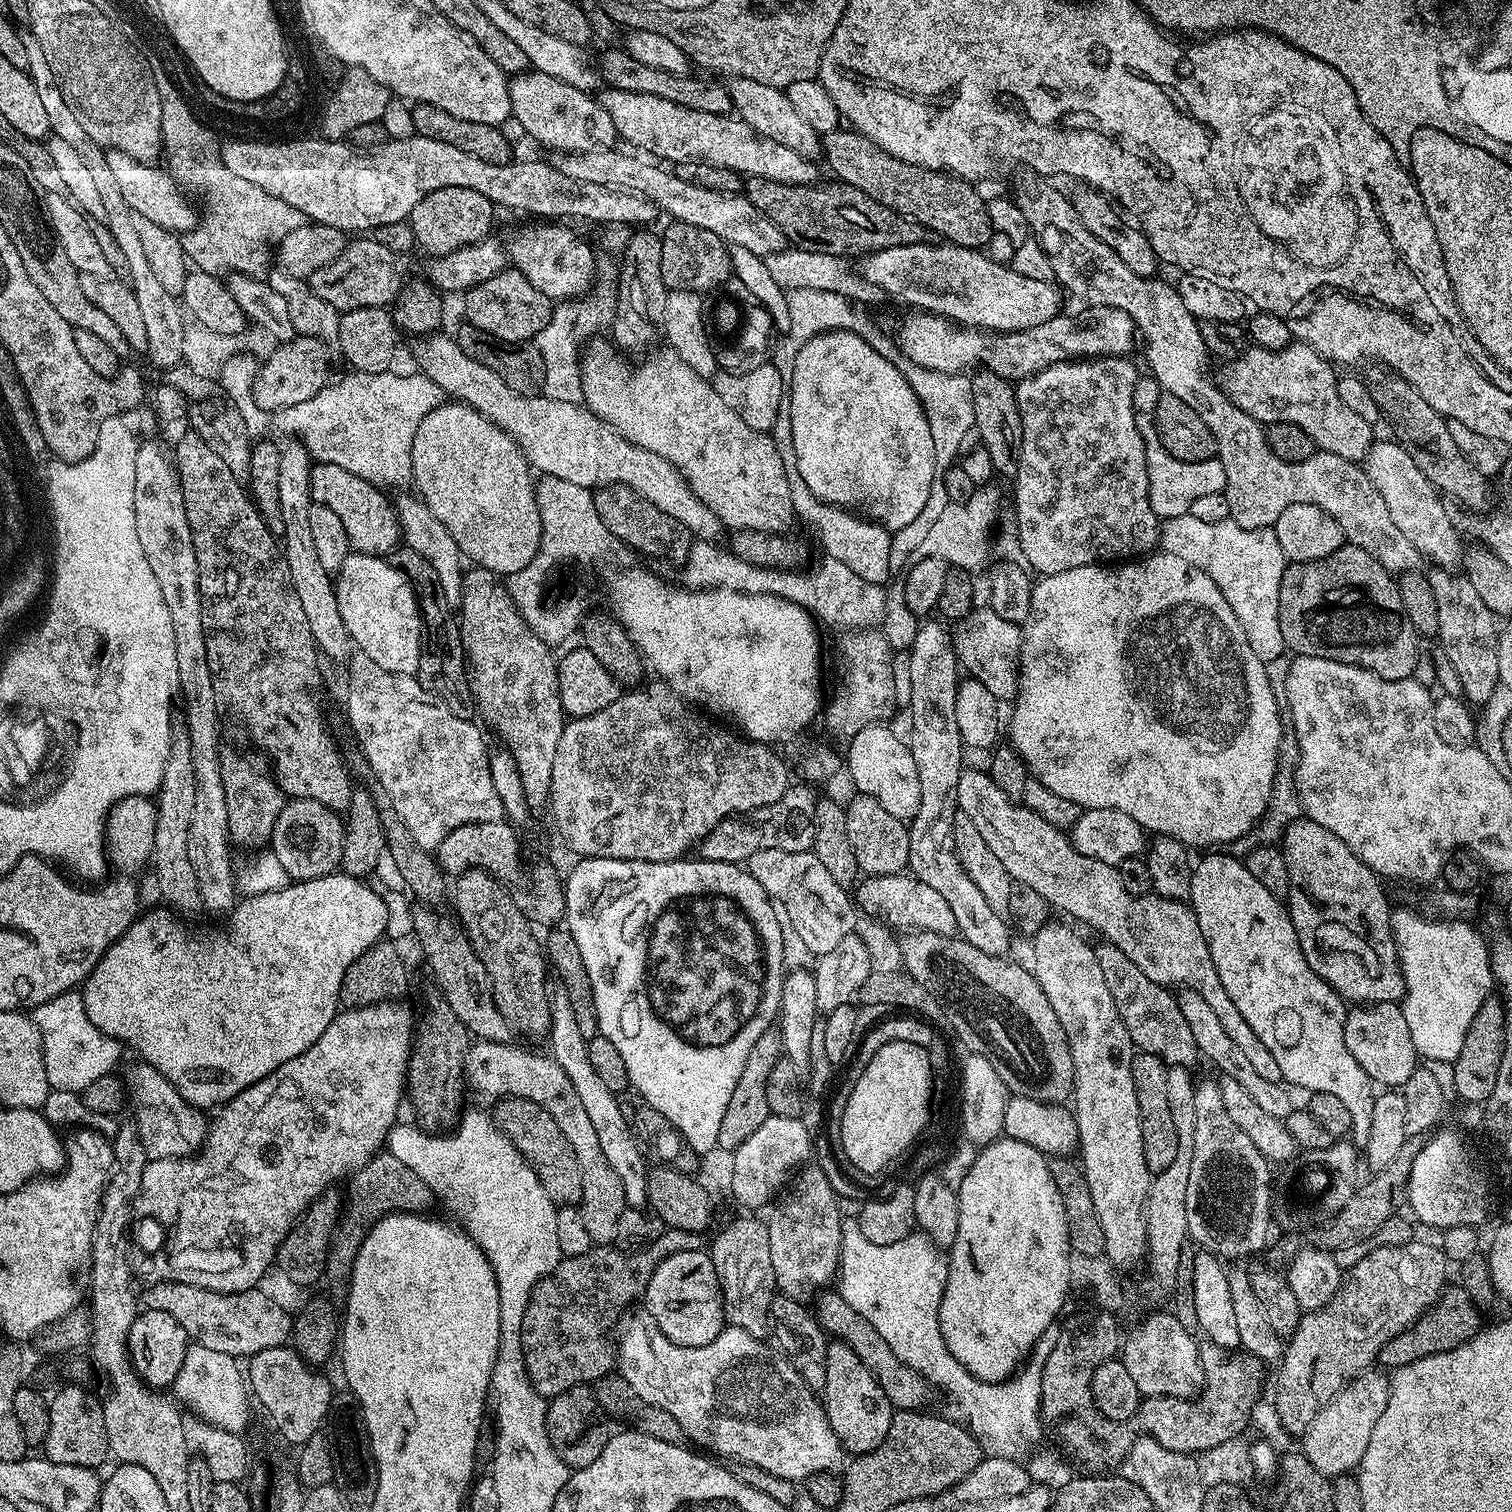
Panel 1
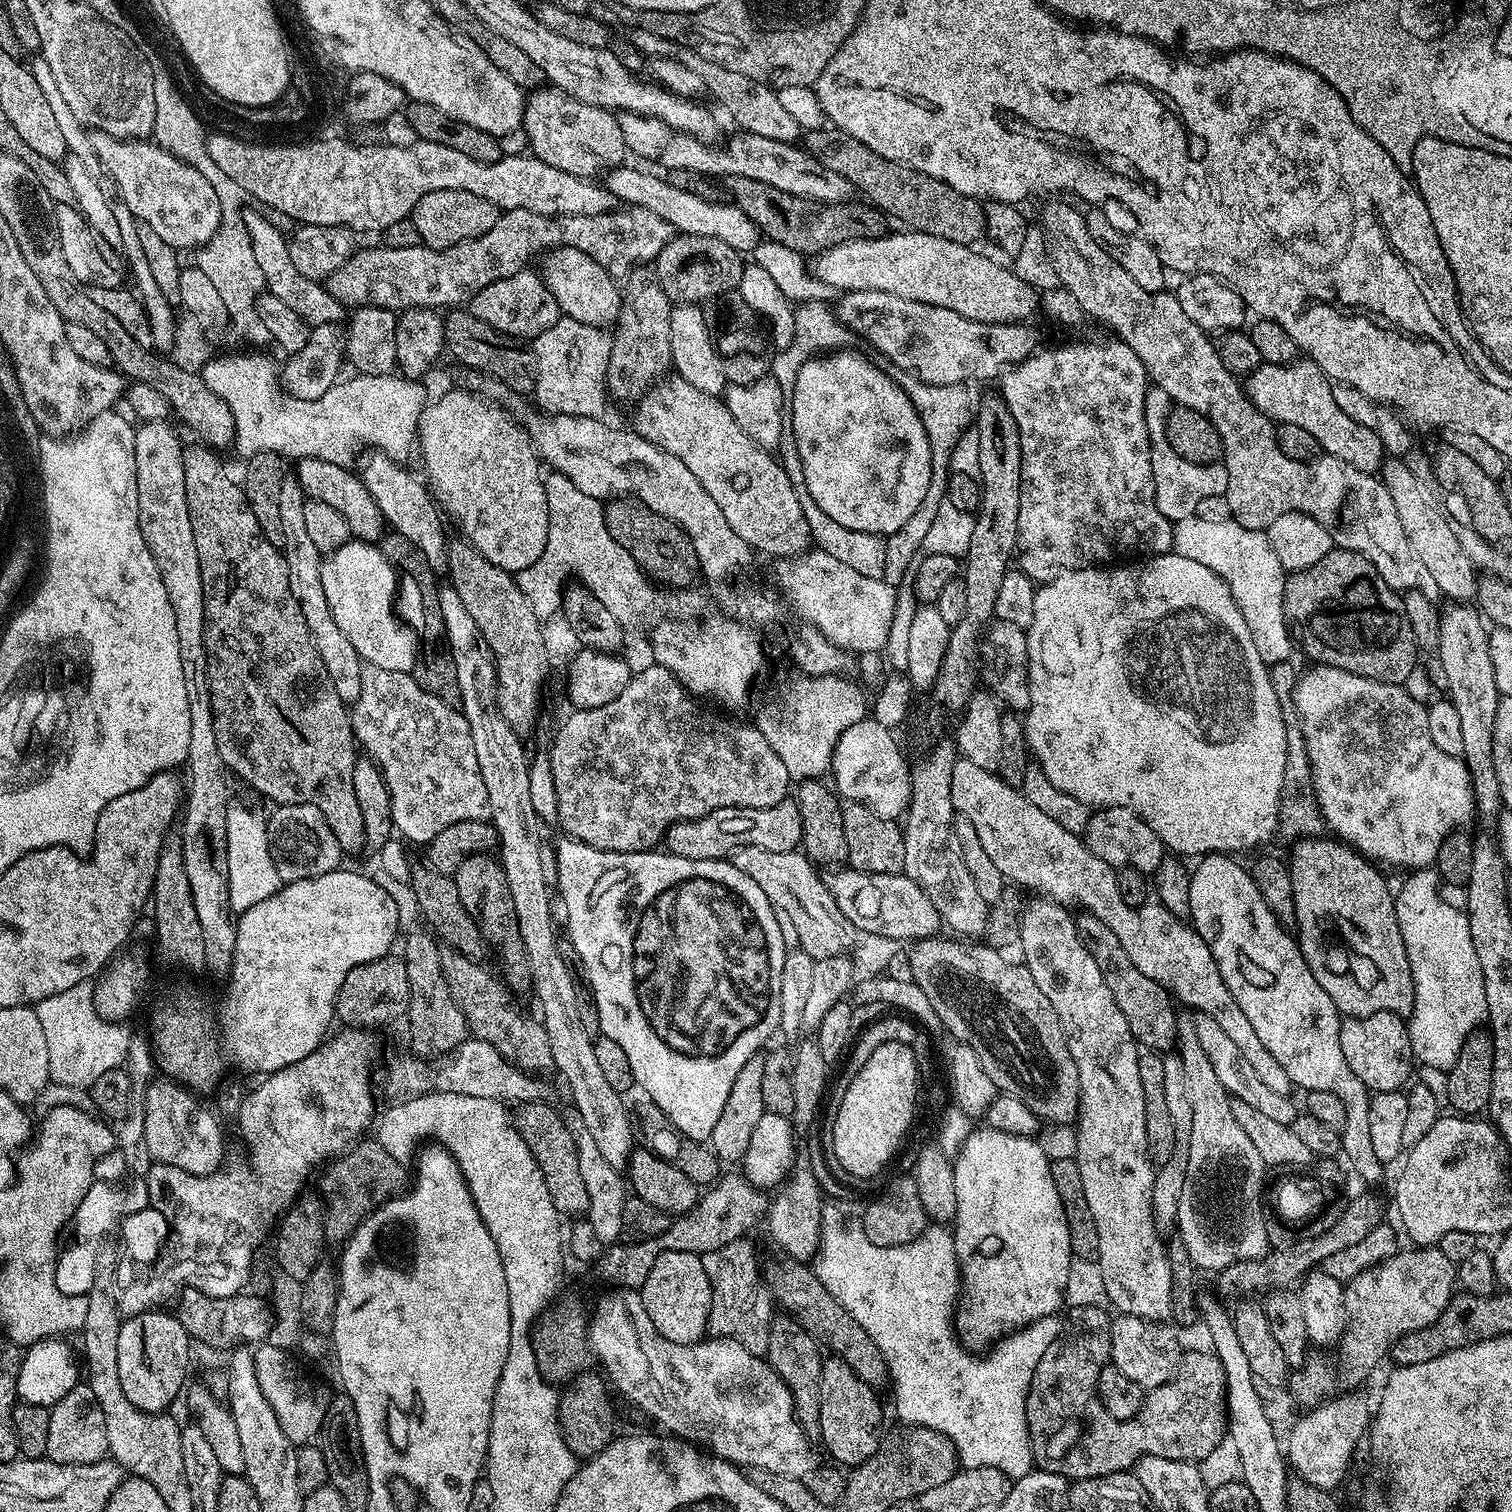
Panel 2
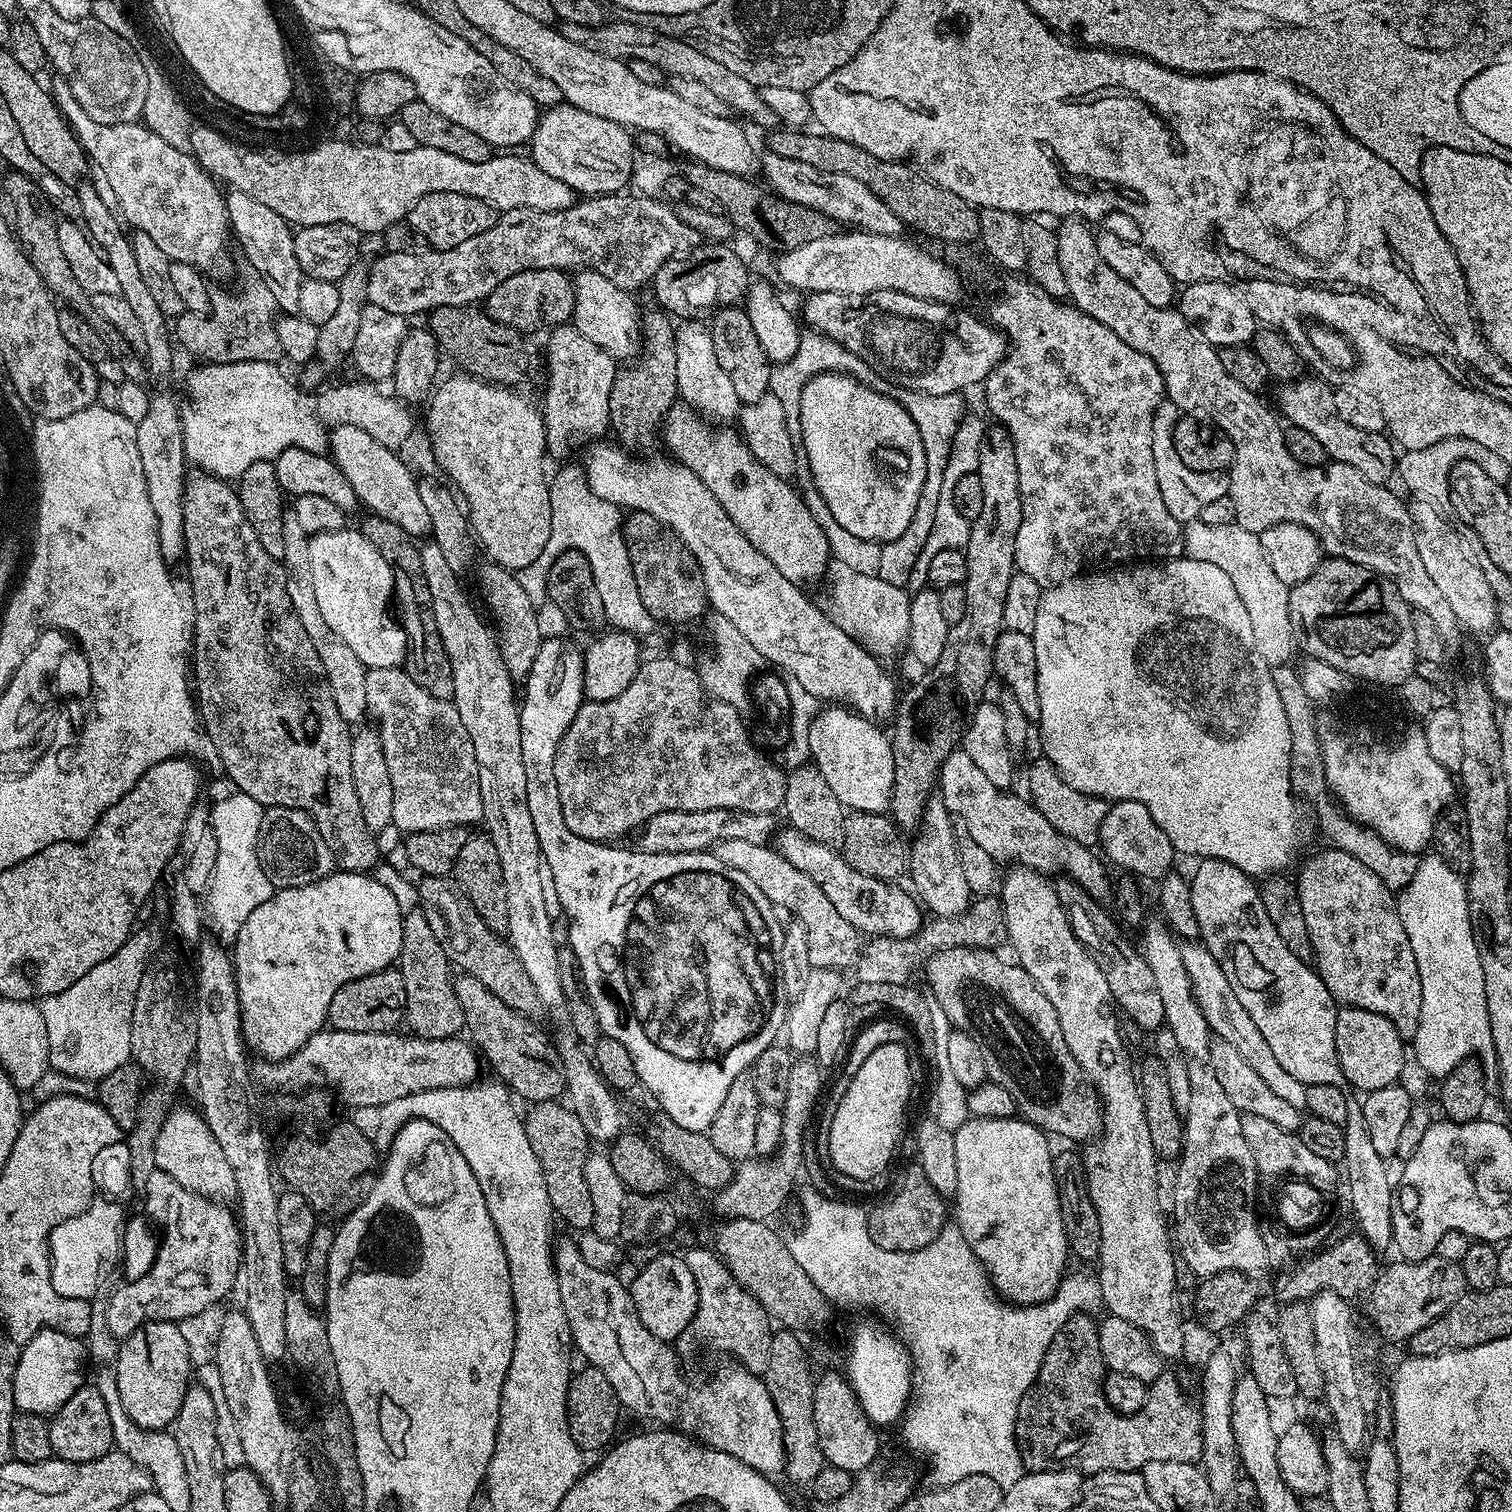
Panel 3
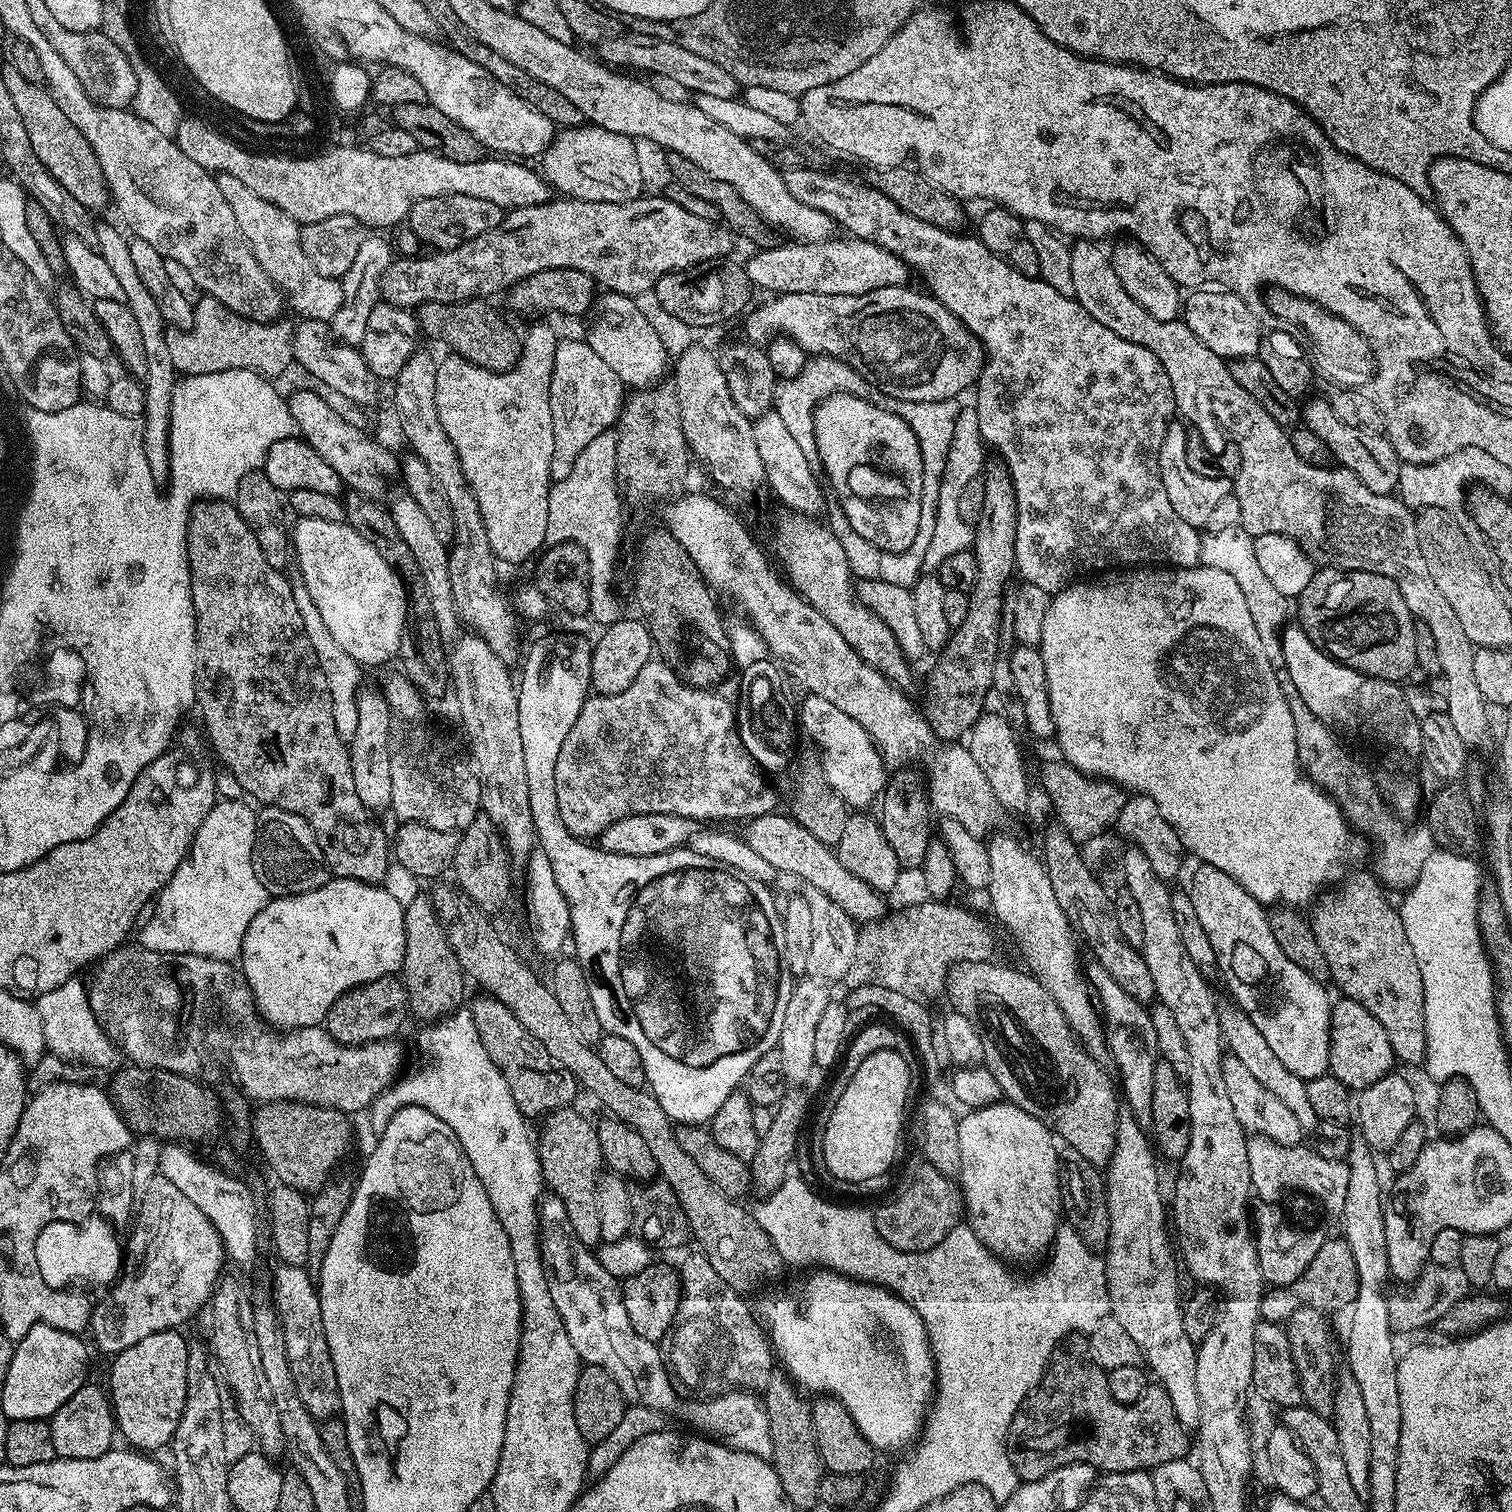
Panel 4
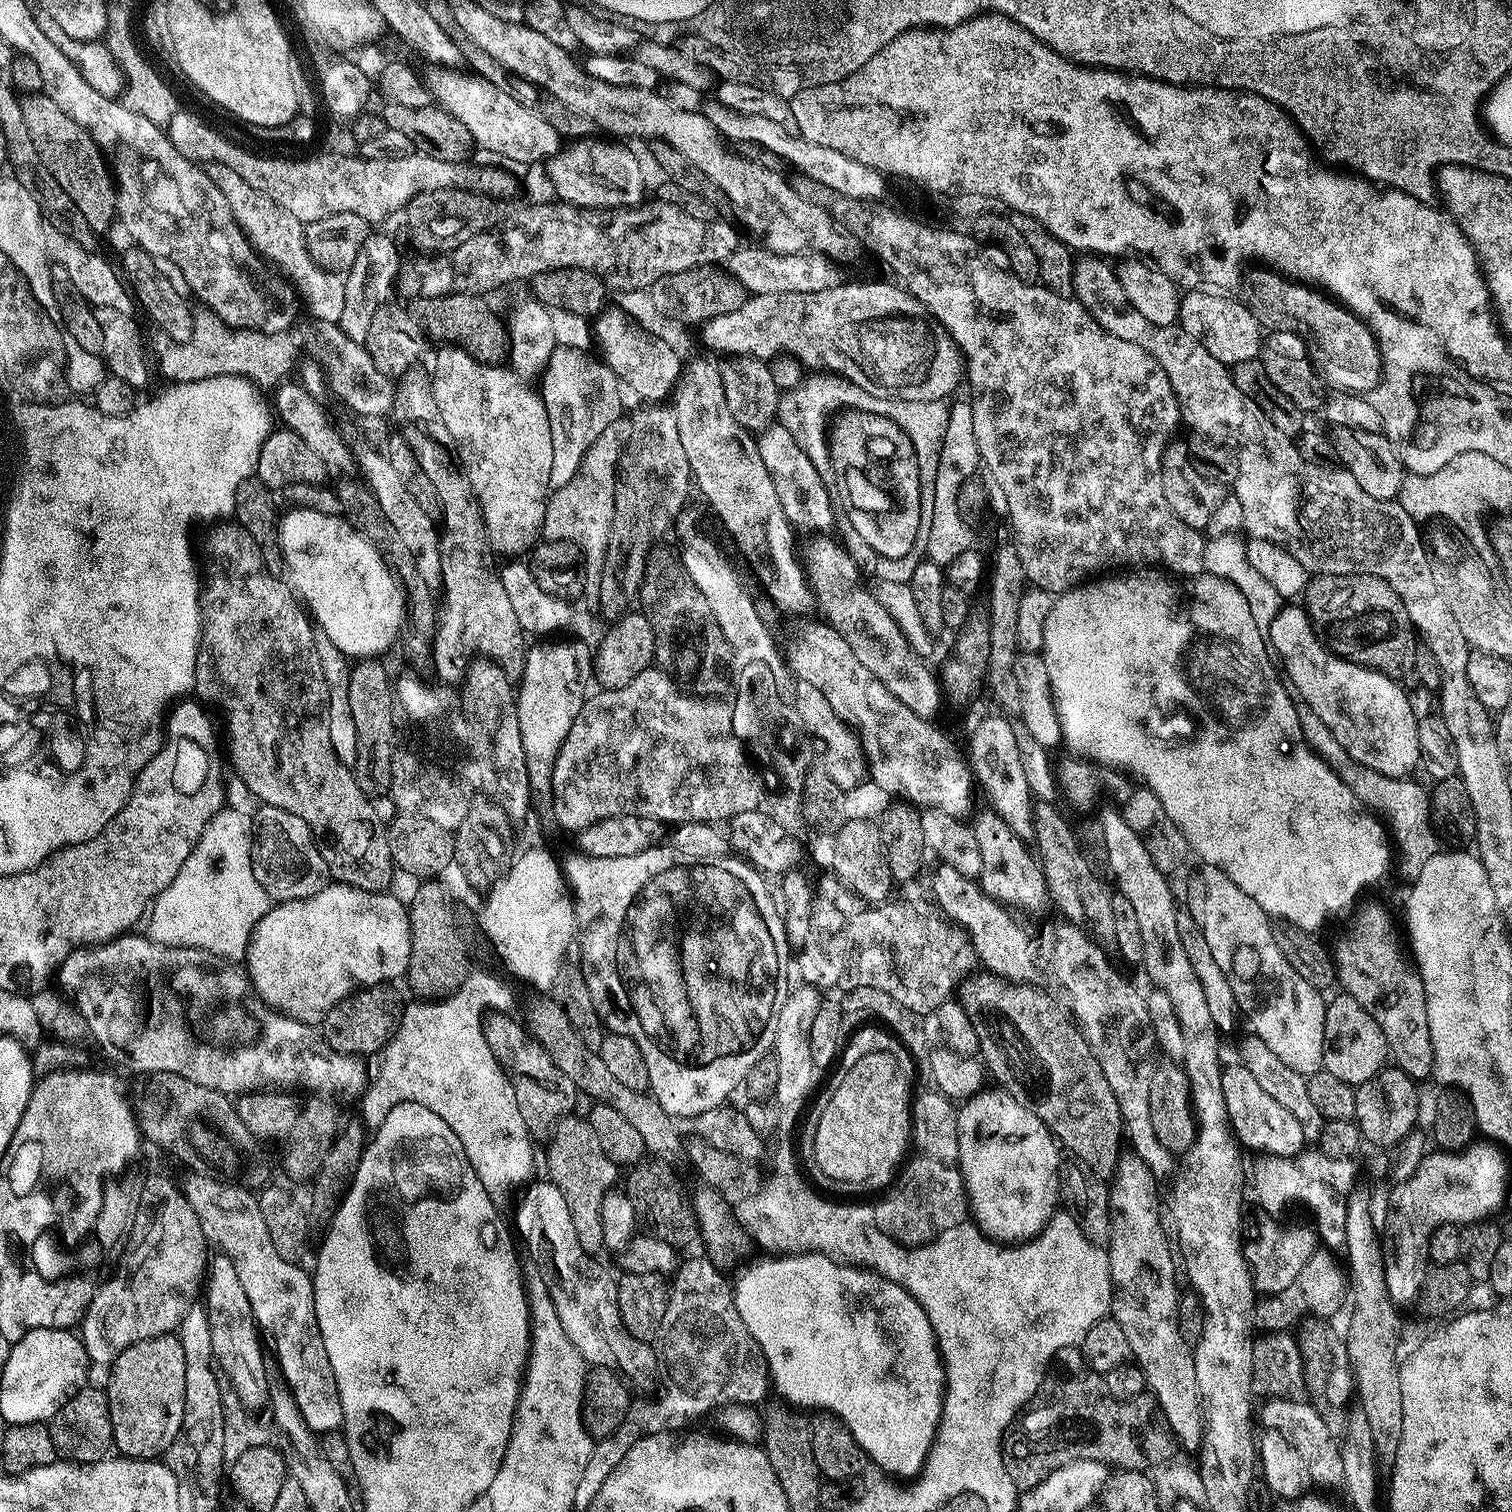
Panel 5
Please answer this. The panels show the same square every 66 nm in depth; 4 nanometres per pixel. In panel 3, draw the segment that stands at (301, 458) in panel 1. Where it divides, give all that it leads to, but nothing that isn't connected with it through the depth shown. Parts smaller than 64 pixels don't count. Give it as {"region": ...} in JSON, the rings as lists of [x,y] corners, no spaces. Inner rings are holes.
{"region":[[[290,510],[285,511],[282,517],[282,531],[286,554],[283,558],[284,573],[286,574],[286,594],[290,594],[290,602],[298,614],[298,622],[302,622],[302,627],[310,637],[310,642],[314,642],[314,650],[318,650],[318,658],[322,658],[322,670],[326,670],[326,678],[330,682],[330,694],[334,694],[334,703],[338,705],[338,714],[350,726],[361,723],[360,719],[368,716],[368,703],[366,702],[366,674],[368,669],[326,626],[326,618],[322,615],[322,609],[318,606],[318,597],[314,595],[314,574],[310,570],[310,537],[302,526],[298,526],[298,518]],[[357,723],[357,724],[356,724]]]}

